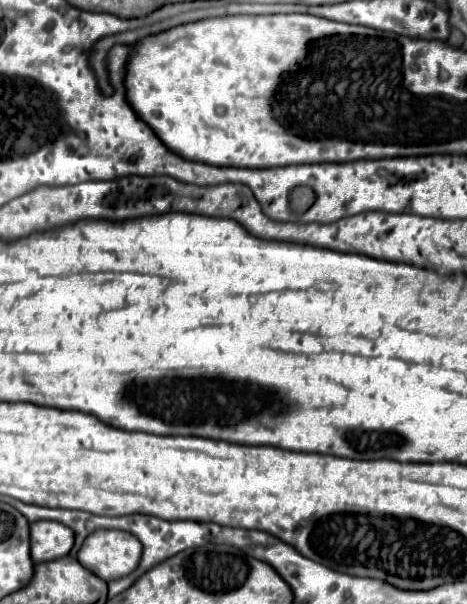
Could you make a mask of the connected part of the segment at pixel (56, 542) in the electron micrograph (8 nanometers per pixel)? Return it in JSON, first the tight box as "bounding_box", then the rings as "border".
{"bounding_box":[30,520,74,564],"border":[[[40,520],[30,524],[30,554],[36,564],[66,556],[72,544],[74,534],[62,522]]]}

